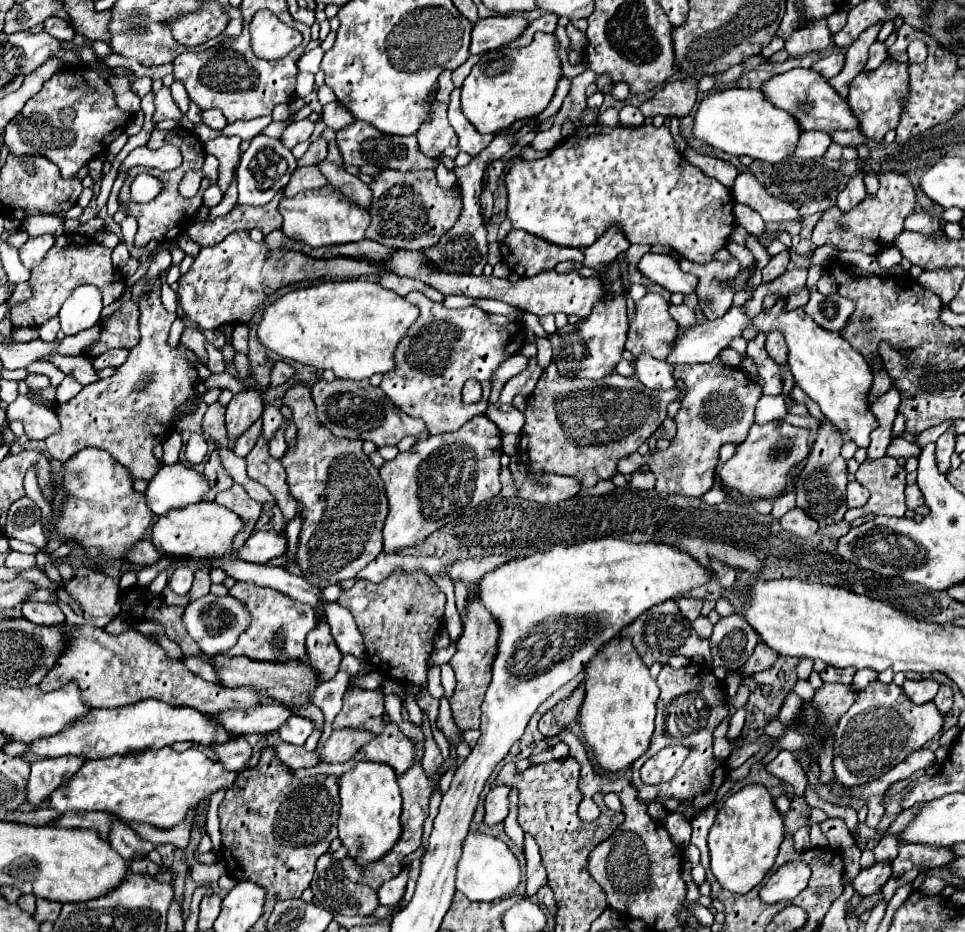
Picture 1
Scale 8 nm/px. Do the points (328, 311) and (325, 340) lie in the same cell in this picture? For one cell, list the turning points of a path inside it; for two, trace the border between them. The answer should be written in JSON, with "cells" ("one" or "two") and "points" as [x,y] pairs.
{"cells":"one","points":[[331,326]]}

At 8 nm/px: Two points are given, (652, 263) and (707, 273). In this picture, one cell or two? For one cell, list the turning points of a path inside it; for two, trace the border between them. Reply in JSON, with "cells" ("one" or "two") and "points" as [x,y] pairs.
{"cells":"two","points":[[679,261],[680,268],[684,272],[693,274],[695,277],[697,277],[698,285],[696,286],[695,291]]}

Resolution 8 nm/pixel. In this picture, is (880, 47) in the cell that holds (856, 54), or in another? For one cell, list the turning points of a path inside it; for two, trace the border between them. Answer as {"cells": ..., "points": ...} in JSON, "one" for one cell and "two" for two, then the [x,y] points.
{"cells":"two","points":[[865,71],[865,67],[869,58],[870,46],[872,46],[872,44],[877,40]]}

